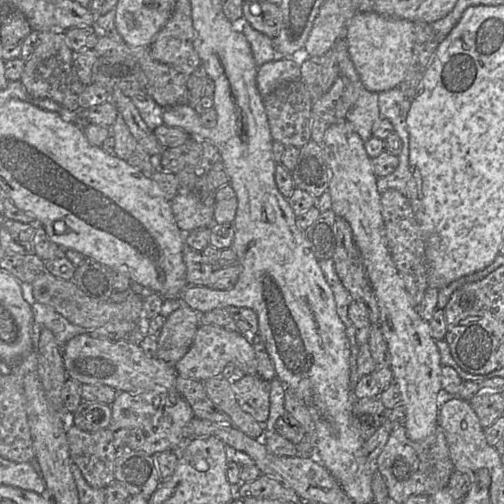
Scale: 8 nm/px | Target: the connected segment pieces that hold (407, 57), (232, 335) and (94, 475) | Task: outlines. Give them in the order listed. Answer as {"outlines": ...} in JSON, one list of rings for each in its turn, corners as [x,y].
{"outlines":[[[[373,11],[357,12],[348,22],[346,42],[363,86],[371,92],[380,93],[398,87],[404,80],[413,58],[415,23]]],[[[199,324],[188,352],[174,364],[177,374],[183,378],[205,381],[219,377],[226,365],[235,365],[240,372],[257,375],[257,360],[251,344],[251,336],[230,331],[214,324]]],[[[69,423],[67,439],[71,461],[79,467],[91,487],[105,489],[116,480],[114,460],[117,449],[108,428],[85,432]]]]}

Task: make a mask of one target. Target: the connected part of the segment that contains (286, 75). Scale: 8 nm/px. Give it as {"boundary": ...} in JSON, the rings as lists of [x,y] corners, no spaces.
{"boundary":[[[291,59],[267,62],[257,70],[258,91],[265,98],[283,83],[300,79],[300,75],[300,67]]]}

